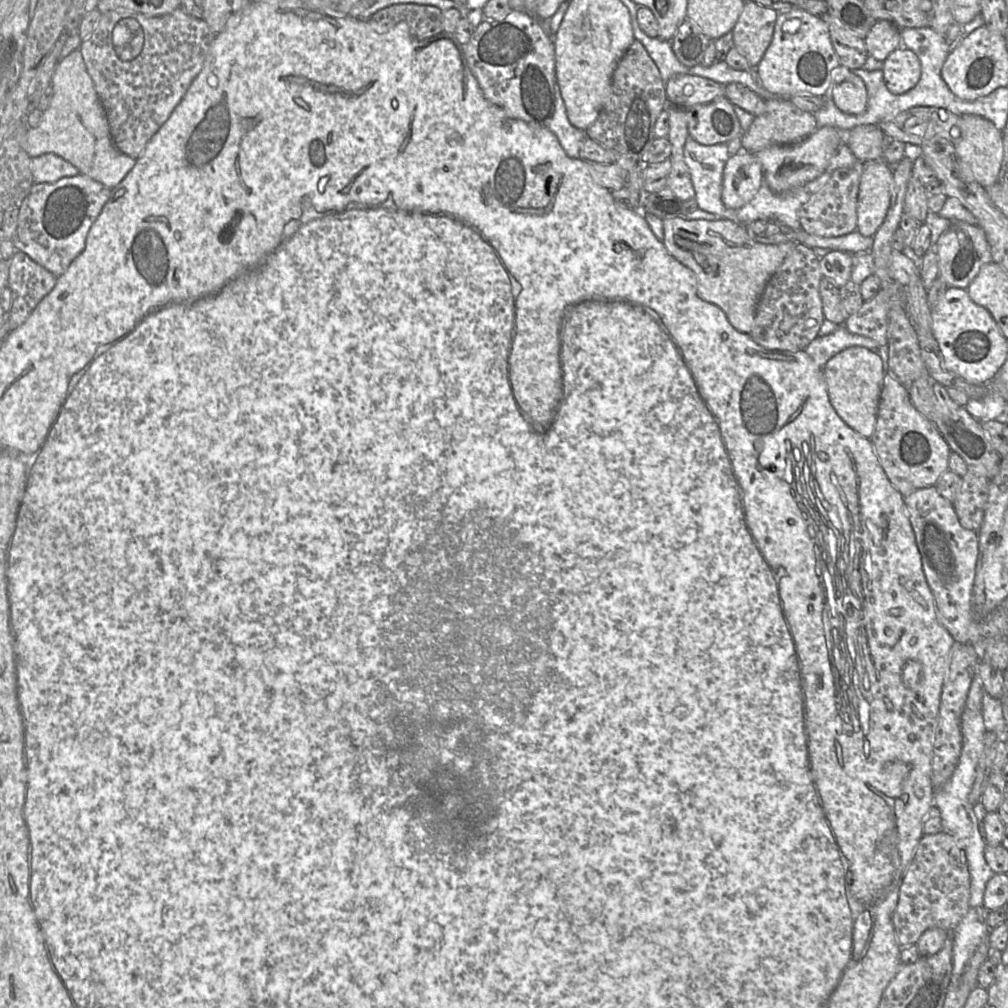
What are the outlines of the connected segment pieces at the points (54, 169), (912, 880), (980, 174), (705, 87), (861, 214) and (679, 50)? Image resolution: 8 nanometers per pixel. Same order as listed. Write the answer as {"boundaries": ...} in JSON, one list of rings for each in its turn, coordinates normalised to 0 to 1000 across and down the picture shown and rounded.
{"boundaries":[[[[53,152],[31,157],[30,169],[34,182],[54,182],[61,177],[80,173],[69,161]]],[[[937,823],[929,827],[917,827],[896,869],[885,908],[892,938],[909,937],[921,922],[935,921],[943,926],[960,904],[961,889],[962,866],[956,843]]],[[[955,114],[952,132],[950,141],[945,142],[950,159],[976,187],[988,182],[995,157],[994,130],[973,115]]],[[[674,73],[660,82],[660,89],[664,103],[684,106],[718,96],[719,84],[691,74]]],[[[876,159],[856,162],[850,199],[850,228],[866,235],[875,223],[887,188],[886,166]]],[[[683,17],[673,27],[665,44],[673,60],[682,66],[701,66],[711,60],[709,45],[701,49],[704,38]]]]}

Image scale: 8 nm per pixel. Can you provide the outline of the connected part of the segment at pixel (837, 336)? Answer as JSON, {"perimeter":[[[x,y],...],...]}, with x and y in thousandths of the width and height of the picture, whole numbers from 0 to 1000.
{"perimeter":[[[837,322],[819,333],[812,333],[797,347],[814,366],[830,350],[846,343],[854,343],[871,349],[871,341],[860,334],[843,330]]]}

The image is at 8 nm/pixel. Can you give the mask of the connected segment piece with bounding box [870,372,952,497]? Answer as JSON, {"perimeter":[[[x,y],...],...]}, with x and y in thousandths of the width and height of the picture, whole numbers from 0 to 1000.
{"perimeter":[[[881,369],[863,438],[882,478],[897,493],[910,485],[928,482],[931,474],[941,465],[943,444],[928,422],[906,403],[900,386]]]}

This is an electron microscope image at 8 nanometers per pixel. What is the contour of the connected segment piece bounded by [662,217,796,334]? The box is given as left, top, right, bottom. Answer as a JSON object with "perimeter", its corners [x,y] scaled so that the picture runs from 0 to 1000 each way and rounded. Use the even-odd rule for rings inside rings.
{"perimeter":[[[678,215],[658,218],[658,242],[665,252],[689,273],[693,294],[712,304],[733,329],[744,331],[750,305],[757,289],[789,239],[757,242],[747,238],[740,227],[722,217],[683,218]]]}

